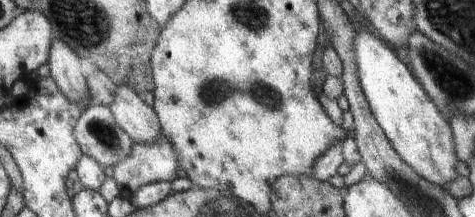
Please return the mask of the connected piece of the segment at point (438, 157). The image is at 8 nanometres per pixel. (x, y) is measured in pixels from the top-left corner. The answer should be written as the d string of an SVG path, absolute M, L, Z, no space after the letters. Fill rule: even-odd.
M357 29L353 46L363 95L395 152L422 179L438 187L455 181L459 173L453 131L423 91L401 53L362 29Z

